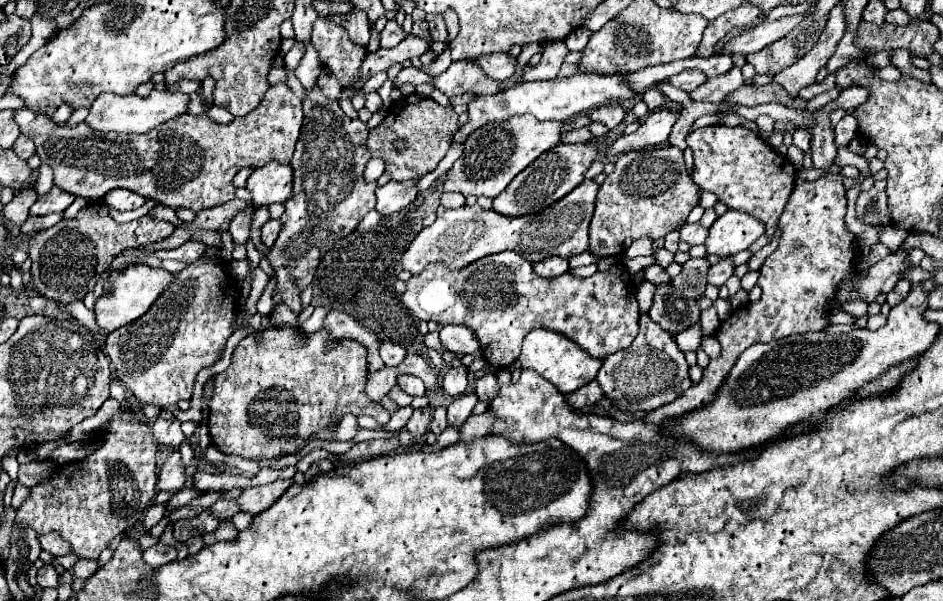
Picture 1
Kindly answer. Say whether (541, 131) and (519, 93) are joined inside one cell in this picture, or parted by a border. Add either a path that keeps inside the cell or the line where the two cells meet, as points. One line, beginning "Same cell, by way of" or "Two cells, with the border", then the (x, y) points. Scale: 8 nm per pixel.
Two cells, with the border (477, 129), (480, 129), (480, 126), (488, 125), (488, 122), (504, 121), (508, 118), (524, 114), (532, 115), (541, 121), (567, 120), (569, 122)

